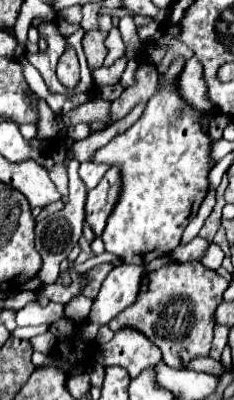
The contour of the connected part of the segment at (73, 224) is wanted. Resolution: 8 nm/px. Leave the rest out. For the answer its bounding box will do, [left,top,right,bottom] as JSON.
[36,159,86,283]

